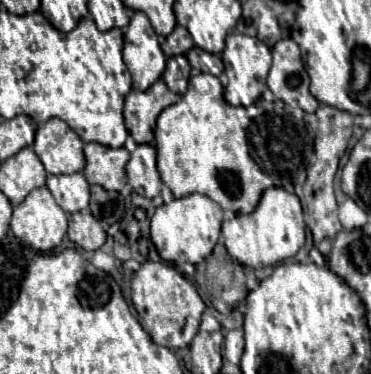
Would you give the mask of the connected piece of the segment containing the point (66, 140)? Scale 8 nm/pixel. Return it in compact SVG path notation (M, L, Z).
M59 118L39 126L33 150L49 174L75 174L85 166L83 140Z

